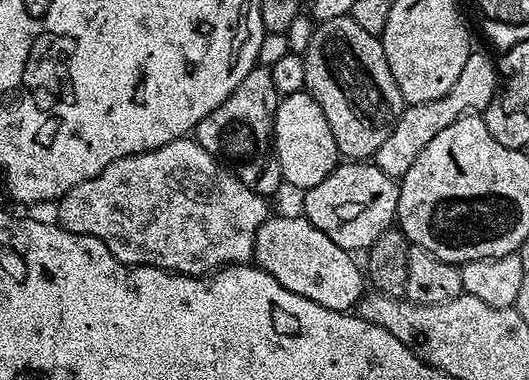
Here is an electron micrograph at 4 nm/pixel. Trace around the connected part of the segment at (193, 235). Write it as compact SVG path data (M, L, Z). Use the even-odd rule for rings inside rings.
M186 136L176 138L171 144L163 144L159 148L148 150L142 154L123 156L119 160L107 164L107 168L103 168L103 172L99 172L99 176L83 180L83 184L71 188L60 198L59 205L56 207L56 209L58 208L56 221L62 230L95 236L99 240L103 240L103 244L107 244L111 256L115 256L115 260L128 266L158 266L161 270L171 270L179 274L205 276L214 268L245 264L253 258L255 236L259 232L259 228L265 223L265 219L271 214L271 210L265 207L265 202L266 199L262 195L256 194L251 188L247 188L234 174L230 174L217 159L210 156L196 140Z

